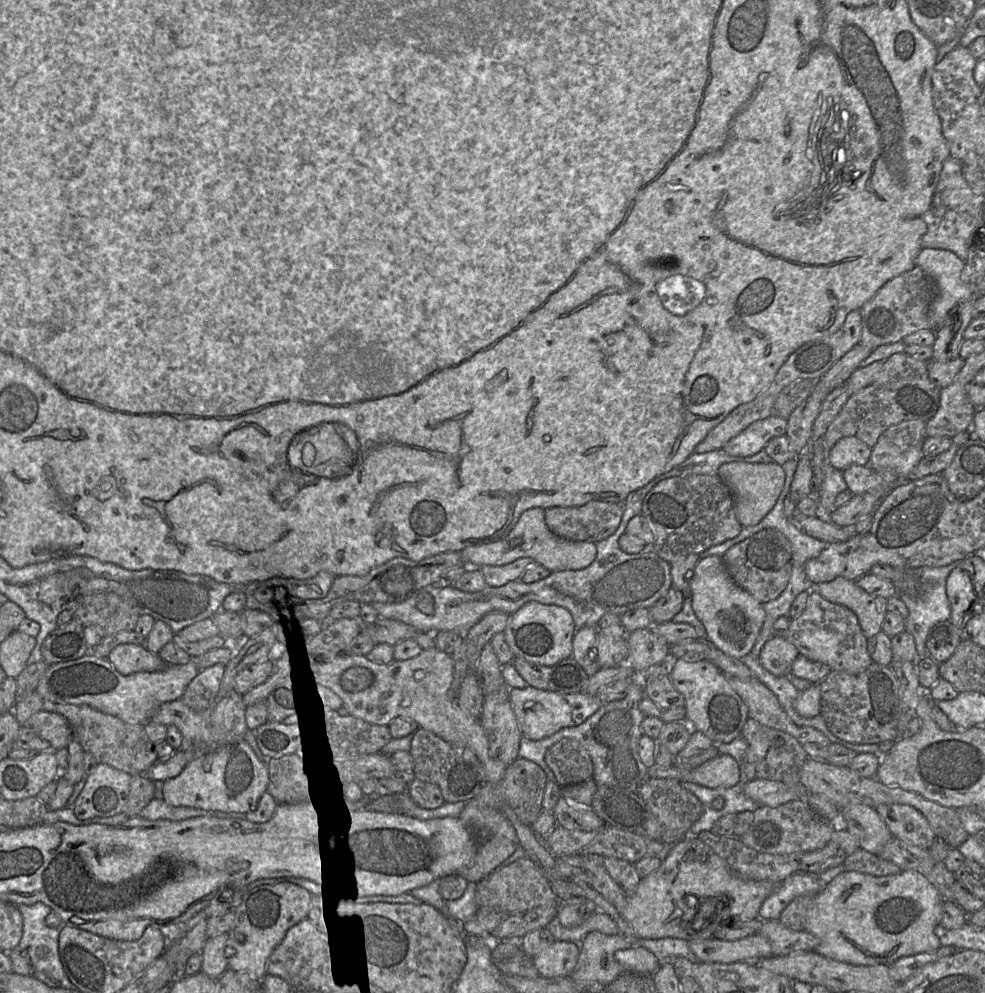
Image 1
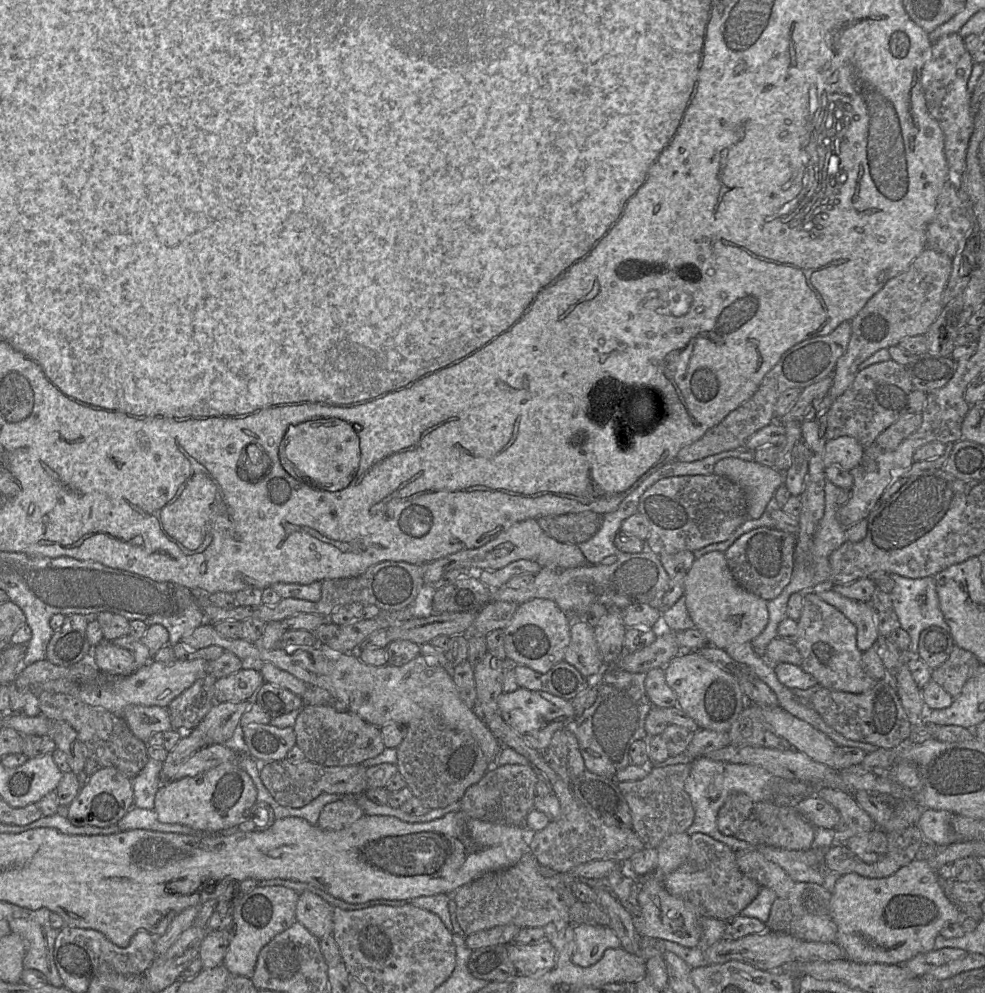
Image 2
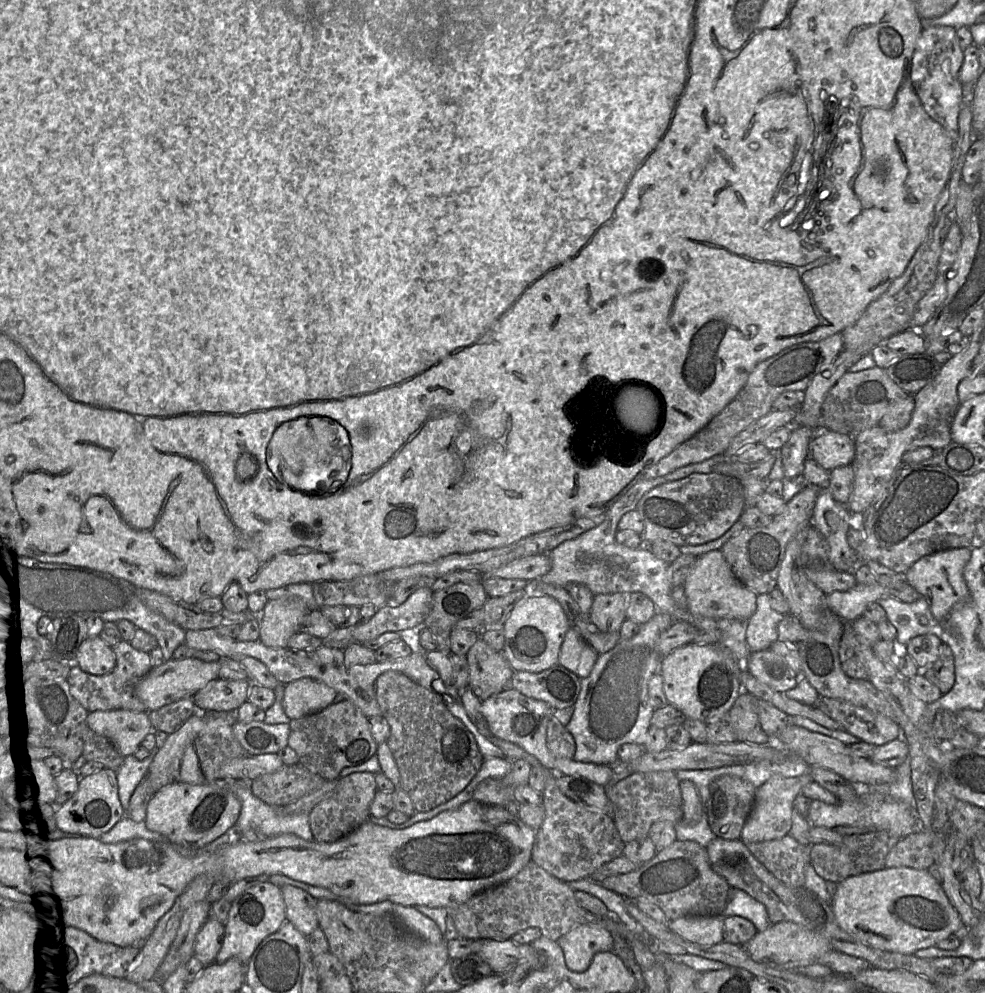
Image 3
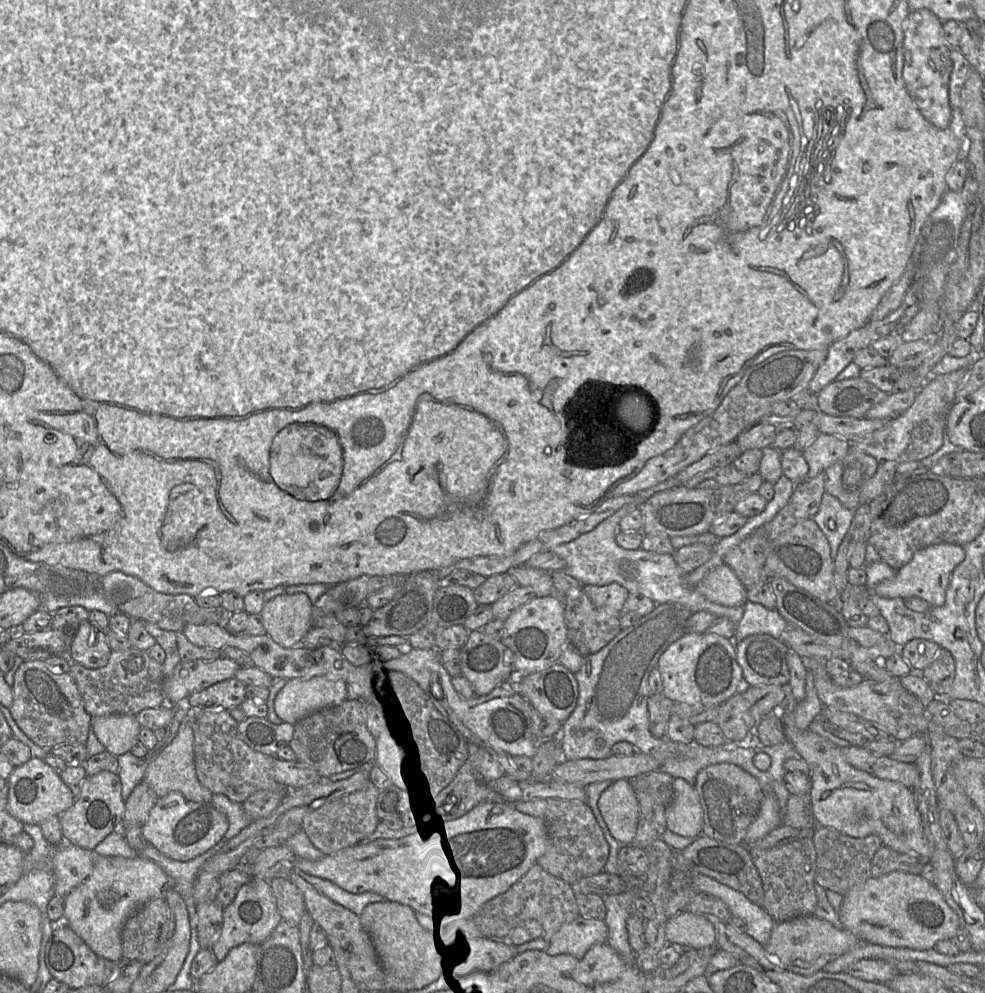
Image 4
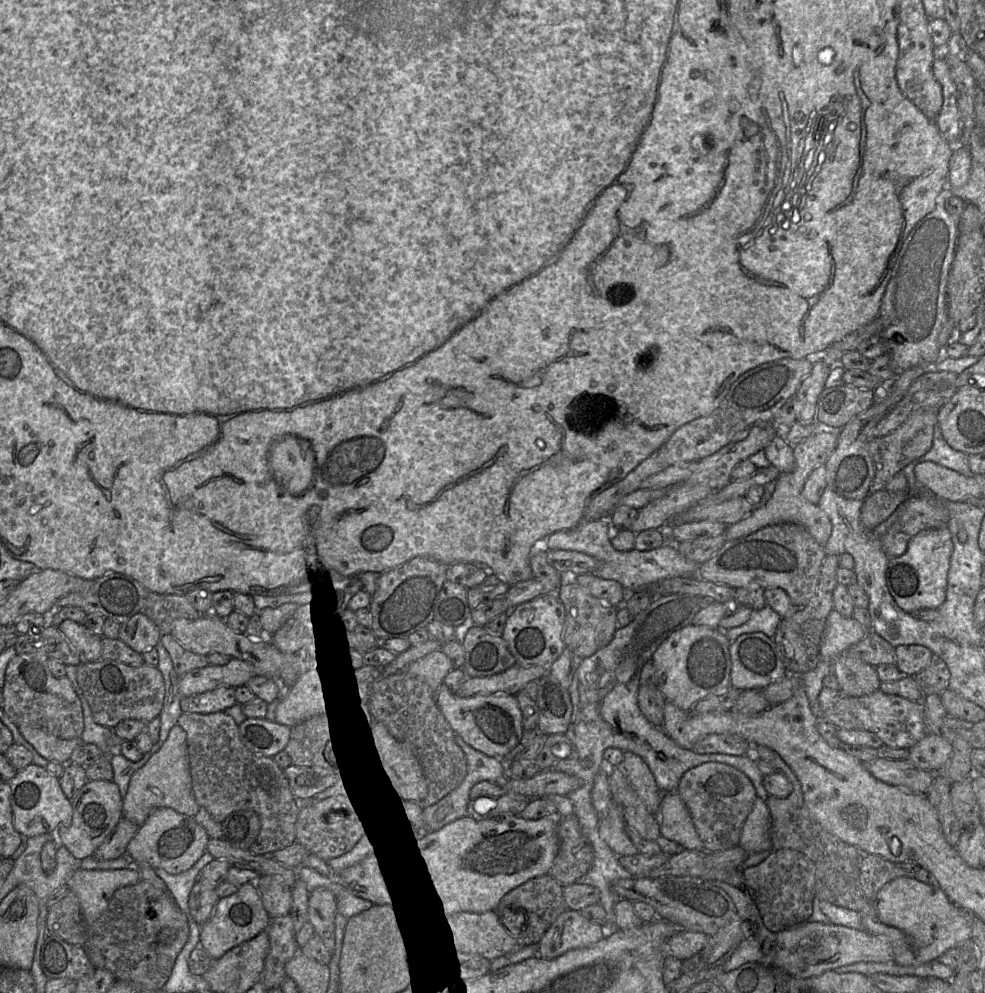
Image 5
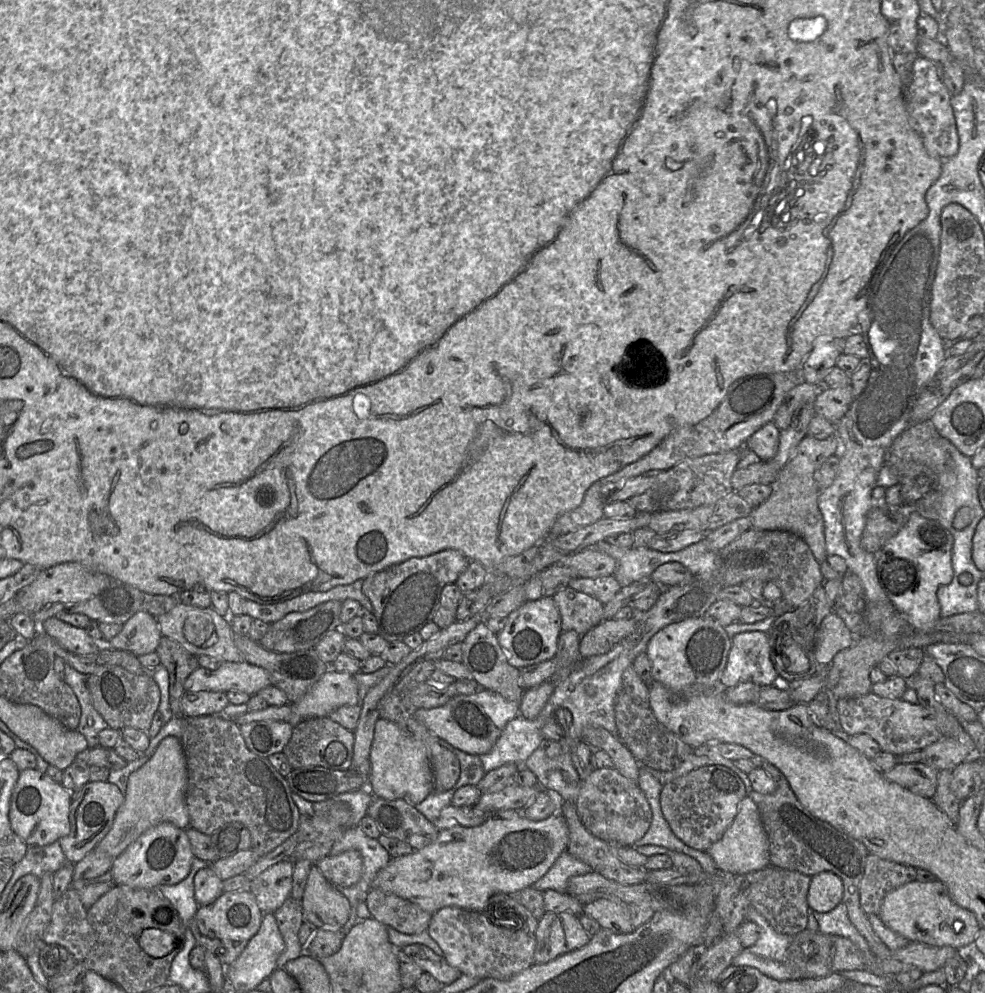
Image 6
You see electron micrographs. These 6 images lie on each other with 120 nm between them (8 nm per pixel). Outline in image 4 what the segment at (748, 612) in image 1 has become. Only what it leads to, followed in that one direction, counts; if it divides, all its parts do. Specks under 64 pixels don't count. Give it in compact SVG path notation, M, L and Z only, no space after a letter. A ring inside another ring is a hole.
M724 562L708 573L695 588L712 602L728 607L744 606L747 589Z

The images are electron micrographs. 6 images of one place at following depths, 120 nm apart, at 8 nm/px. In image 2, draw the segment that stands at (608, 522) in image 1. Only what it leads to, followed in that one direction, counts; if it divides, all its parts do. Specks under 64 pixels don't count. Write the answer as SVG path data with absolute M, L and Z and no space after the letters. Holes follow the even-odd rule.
M592 511L551 515L538 518L542 530L561 543L580 544L589 540L601 527L605 515Z

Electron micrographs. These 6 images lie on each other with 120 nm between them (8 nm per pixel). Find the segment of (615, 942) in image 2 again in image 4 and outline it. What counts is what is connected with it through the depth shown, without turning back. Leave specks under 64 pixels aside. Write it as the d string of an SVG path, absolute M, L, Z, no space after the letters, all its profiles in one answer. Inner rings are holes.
M579 915L566 922L553 935L546 953L551 956L569 954L581 959L596 944L607 942L608 927L604 920Z

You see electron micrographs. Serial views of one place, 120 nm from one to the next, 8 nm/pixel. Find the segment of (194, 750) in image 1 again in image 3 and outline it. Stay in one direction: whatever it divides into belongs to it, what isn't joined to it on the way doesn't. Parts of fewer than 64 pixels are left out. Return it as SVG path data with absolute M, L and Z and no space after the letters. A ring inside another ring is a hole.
M96 710L89 712L86 723L106 737L124 757L134 755L144 737L154 729L148 711ZM215 780L201 785L172 781L150 799L145 824L173 844L204 847L229 830L240 812L241 802L225 781Z

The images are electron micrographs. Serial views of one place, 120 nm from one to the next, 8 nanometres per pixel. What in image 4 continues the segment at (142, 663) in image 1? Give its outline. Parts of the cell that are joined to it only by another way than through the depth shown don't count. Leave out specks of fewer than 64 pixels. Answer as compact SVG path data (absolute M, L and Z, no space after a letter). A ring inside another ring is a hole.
M88 621L81 622L69 648L69 660L97 669L107 664L110 653L105 631L94 628Z

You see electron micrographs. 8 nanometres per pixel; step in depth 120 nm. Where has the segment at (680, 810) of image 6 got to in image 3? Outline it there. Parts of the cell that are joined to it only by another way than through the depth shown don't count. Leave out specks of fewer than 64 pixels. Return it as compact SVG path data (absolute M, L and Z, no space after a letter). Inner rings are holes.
M723 775L712 781L705 811L710 829L717 837L741 838L743 826L754 806L756 791L752 783L737 776Z

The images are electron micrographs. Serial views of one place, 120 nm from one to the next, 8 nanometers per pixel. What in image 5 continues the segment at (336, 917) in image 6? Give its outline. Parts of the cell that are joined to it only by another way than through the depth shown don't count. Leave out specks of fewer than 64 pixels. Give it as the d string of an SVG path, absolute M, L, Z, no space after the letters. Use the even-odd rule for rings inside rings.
M317 888L309 893L308 899L308 920L331 956L332 948L336 944L335 919L337 907L335 896L328 889Z

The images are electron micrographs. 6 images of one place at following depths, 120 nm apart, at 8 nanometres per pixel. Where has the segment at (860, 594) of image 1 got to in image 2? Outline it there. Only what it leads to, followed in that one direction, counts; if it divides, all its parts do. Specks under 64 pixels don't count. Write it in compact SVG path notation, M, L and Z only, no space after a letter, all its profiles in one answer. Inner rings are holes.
M834 589L813 591L823 601L840 610L857 628L857 647L864 652L876 644L880 636L876 624L876 610L869 602L850 599Z

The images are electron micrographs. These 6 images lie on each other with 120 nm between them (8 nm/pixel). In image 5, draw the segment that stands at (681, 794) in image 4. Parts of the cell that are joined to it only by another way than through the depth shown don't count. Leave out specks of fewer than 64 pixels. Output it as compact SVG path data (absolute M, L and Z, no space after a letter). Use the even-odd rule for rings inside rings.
M676 791L663 792L657 819L660 835L687 850L703 850L690 812Z

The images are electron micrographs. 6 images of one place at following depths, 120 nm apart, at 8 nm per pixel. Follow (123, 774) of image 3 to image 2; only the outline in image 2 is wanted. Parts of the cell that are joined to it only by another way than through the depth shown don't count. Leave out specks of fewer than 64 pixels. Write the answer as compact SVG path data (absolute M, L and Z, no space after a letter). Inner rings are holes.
M149 758L145 767L131 779L133 807L153 809L155 795L161 786L162 762Z

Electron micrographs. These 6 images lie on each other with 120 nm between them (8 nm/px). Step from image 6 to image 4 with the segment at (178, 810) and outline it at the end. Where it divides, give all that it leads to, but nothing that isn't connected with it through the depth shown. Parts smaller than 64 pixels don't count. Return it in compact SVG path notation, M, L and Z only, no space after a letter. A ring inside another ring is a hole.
M182 722L173 741L147 767L143 781L150 786L158 798L170 792L180 792L187 800L193 802L211 802L212 792L200 783L196 774L193 743L192 728L186 722Z

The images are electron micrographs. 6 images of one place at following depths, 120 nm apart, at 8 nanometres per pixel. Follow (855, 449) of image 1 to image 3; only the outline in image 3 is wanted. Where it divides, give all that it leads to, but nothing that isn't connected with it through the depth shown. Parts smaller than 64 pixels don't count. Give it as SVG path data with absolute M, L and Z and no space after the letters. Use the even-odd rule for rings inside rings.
M819 431L809 443L809 457L828 471L851 464L854 456L854 438L848 434Z

